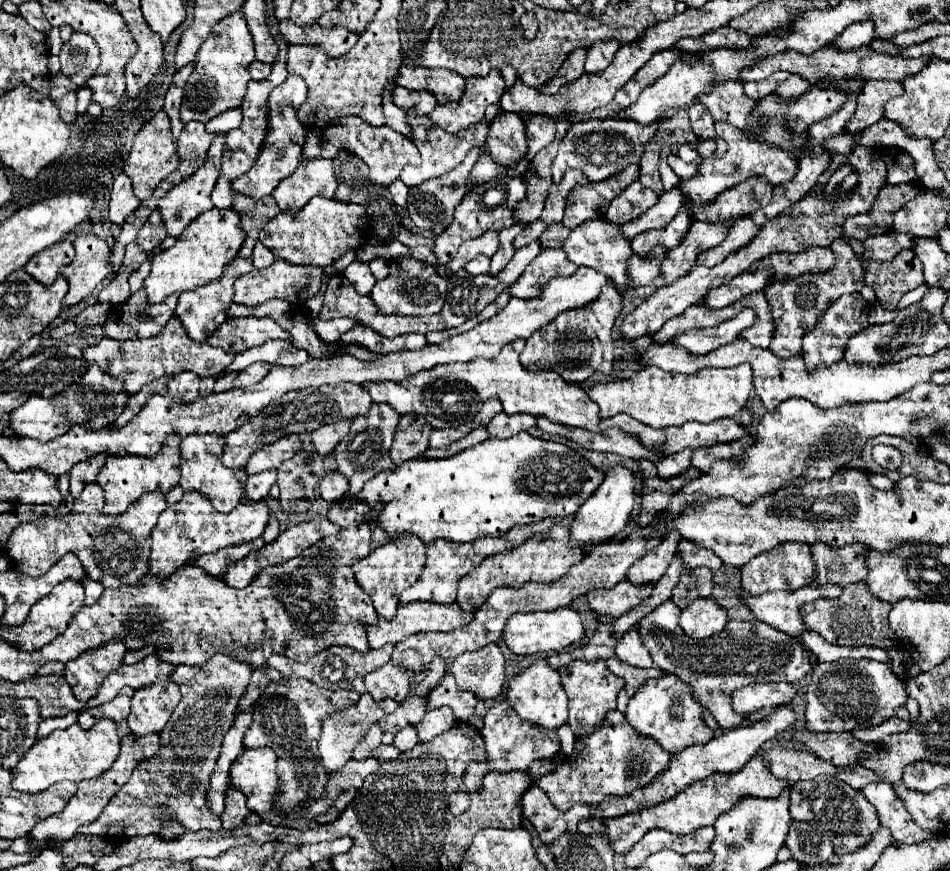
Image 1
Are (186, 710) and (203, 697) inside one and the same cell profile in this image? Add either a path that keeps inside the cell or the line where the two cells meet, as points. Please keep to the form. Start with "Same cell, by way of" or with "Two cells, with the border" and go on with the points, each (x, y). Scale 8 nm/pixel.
Same cell, by way of (196, 707)

